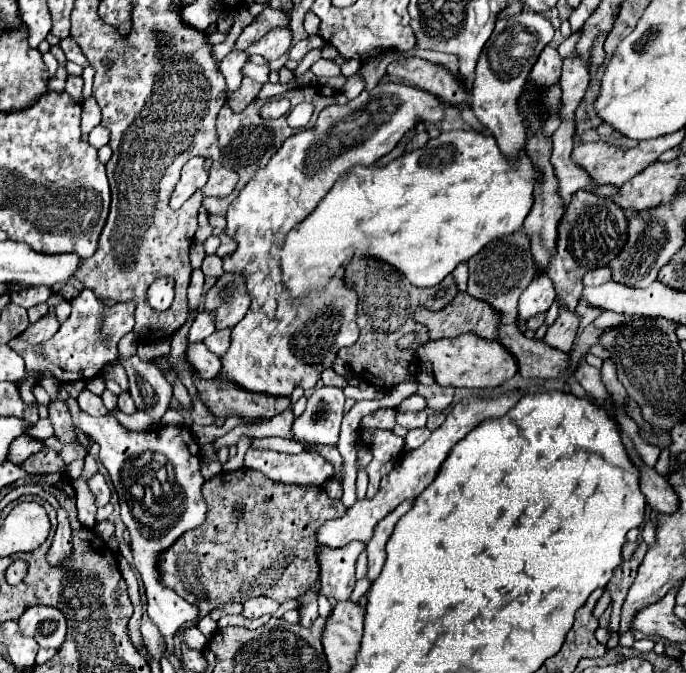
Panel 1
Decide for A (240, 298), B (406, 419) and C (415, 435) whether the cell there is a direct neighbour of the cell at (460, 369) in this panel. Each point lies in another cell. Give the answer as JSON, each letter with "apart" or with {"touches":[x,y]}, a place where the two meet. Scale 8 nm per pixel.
{"A":"apart","B":"apart","C":"apart"}

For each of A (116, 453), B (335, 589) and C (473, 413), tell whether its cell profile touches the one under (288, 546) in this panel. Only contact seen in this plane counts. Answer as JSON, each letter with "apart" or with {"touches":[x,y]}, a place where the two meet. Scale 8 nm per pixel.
{"A":{"touches":[172,545]},"B":{"touches":[318,568]},"C":{"touches":[320,525]}}

